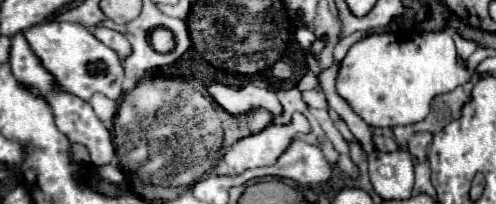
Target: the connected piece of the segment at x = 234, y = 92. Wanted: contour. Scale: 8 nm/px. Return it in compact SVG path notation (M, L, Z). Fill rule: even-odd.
M205 80L209 96L231 116L241 116L257 108L269 110L273 116L281 114L281 104L275 90L257 82L245 82L241 86L229 86L221 80Z

